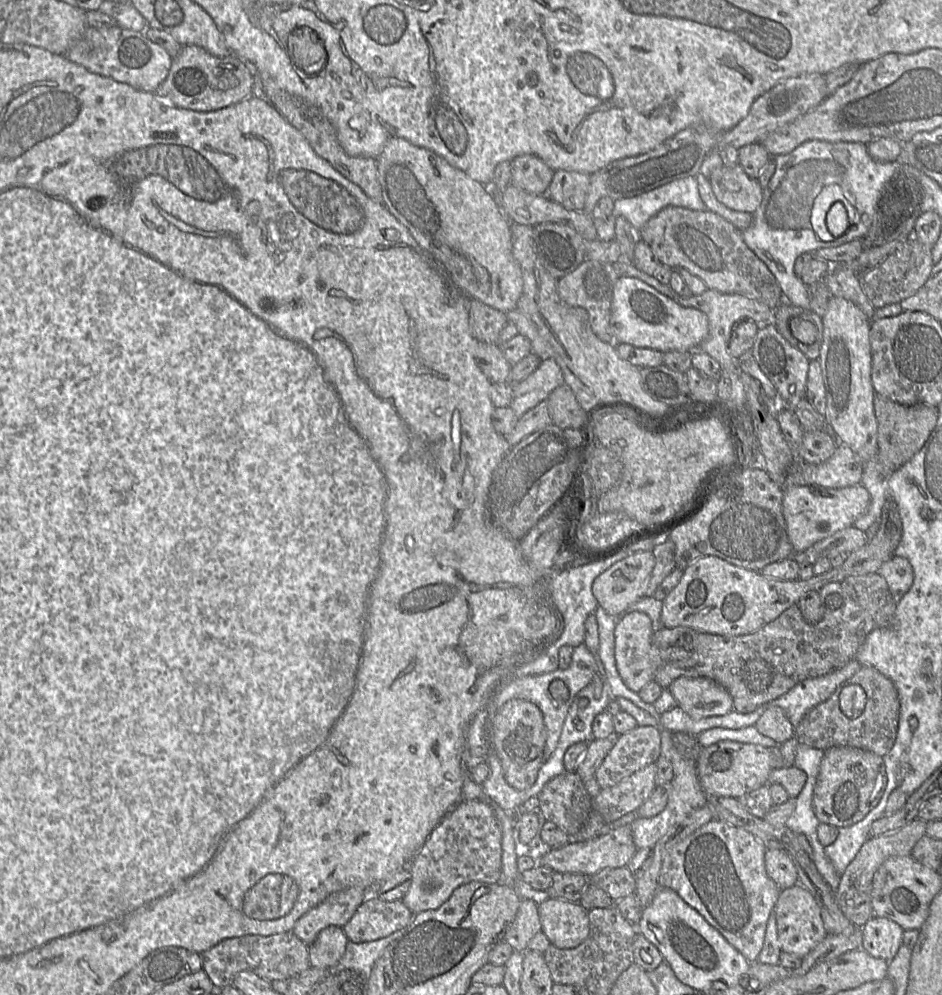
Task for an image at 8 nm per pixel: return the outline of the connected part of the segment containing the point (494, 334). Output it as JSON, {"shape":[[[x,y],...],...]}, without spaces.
{"shape":[[[476,299],[469,300],[469,327],[473,337],[482,343],[499,344],[499,335],[507,322],[506,313]]]}

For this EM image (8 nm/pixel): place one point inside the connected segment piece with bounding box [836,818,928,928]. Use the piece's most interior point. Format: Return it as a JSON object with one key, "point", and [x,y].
{"point":[853,895]}

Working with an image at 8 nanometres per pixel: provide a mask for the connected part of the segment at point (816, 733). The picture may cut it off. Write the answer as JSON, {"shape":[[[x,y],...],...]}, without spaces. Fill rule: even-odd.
{"shape":[[[862,665],[844,685],[840,685],[824,702],[809,710],[795,728],[798,742],[813,748],[827,750],[836,746],[864,749],[883,757],[895,742],[898,730],[900,702],[894,683],[877,669]],[[856,684],[866,693],[866,704],[862,714],[850,719],[840,709],[839,696],[845,685]]]}

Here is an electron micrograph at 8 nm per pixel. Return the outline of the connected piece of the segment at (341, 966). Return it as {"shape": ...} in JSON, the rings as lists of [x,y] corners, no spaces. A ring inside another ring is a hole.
{"shape":[[[399,930],[374,941],[356,943],[349,940],[345,954],[340,962],[333,969],[330,969],[331,972],[354,969],[367,979],[383,951],[401,935],[402,930]]]}

